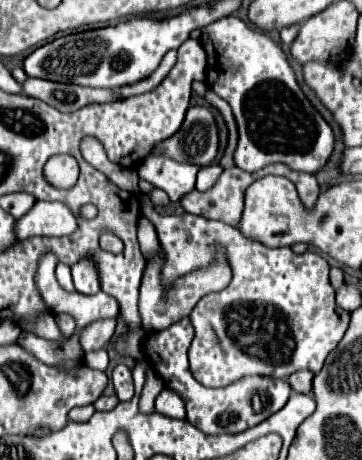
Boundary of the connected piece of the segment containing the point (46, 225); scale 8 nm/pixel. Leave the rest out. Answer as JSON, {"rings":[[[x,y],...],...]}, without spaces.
{"rings":[[[35,202],[23,218],[16,220],[17,240],[31,236],[65,236],[75,230],[77,218],[63,202]]]}

